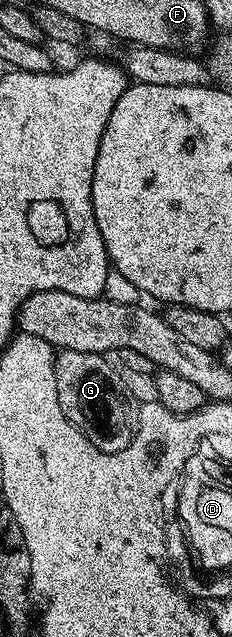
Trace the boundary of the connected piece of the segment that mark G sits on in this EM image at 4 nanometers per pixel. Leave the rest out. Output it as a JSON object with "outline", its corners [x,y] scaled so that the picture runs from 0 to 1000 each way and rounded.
{"outline":[[[250,551],[228,567],[246,630],[280,655],[375,686],[392,700],[435,710],[526,710],[591,678],[599,634],[573,630],[539,604],[543,592],[453,565],[466,564],[431,553]]]}

